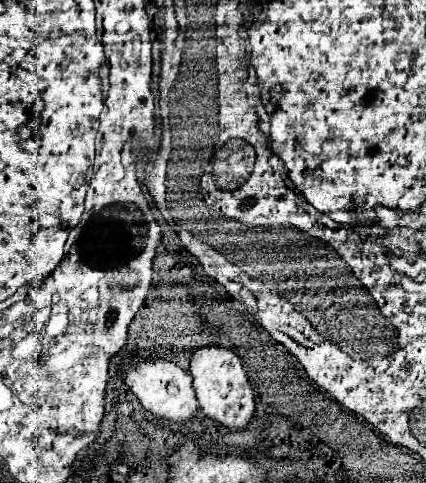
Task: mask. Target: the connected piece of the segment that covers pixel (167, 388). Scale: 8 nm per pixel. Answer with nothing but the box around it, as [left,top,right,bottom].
[119,359,199,421]

